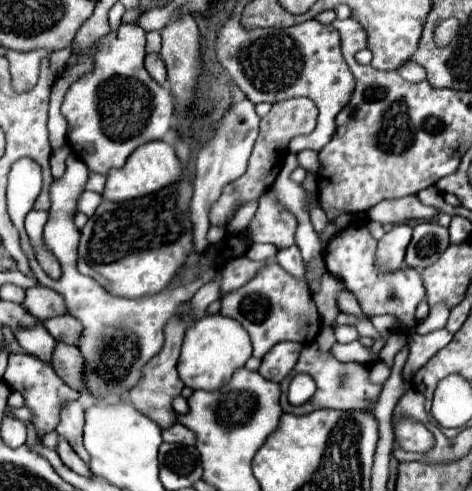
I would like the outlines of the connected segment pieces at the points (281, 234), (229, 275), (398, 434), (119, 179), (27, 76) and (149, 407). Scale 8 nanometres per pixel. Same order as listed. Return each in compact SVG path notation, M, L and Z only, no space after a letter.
M269 189L259 199L259 207L241 237L251 243L273 243L279 249L285 249L295 245L295 227L295 215L291 215L291 211L287 211Z
M247 257L229 259L217 273L219 283L221 283L221 295L245 285L257 273L257 269L263 265L267 265L267 261L251 261Z
M399 417L393 421L395 441L403 451L415 451L415 453L427 453L435 445L433 433L419 421Z
M151 141L139 147L135 155L131 155L121 169L109 171L103 197L109 201L131 201L149 193L157 193L163 187L171 187L181 179L183 179L183 167L175 155L173 145L167 141Z
M37 49L37 51L7 51L7 59L11 65L11 77L13 77L13 87L17 91L27 91L35 87L37 77L39 77L39 65L41 59L47 59L51 55L49 49Z
M187 301L169 319L169 323L165 327L165 345L163 345L163 349L143 367L143 375L141 375L139 383L131 389L131 395L129 395L129 401L135 405L135 409L139 409L147 417L151 417L159 427L169 427L169 425L175 423L175 415L171 415L173 413L171 401L183 389L183 381L179 379L179 373L177 373L177 361L179 361L179 353L181 353L181 345L183 345L183 335L185 335L187 327L191 323L193 323L191 303Z

